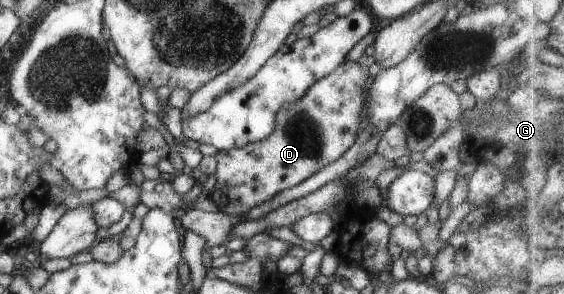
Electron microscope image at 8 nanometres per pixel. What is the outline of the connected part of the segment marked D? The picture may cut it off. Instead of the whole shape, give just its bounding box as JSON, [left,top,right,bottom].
[209,62,371,216]

